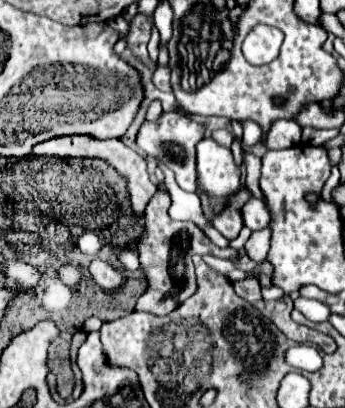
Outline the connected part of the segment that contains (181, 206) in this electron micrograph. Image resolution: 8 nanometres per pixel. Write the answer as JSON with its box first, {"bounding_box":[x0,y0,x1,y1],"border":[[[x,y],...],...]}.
{"bounding_box":[158,161,228,247],"border":[[[161,161],[158,162],[158,167],[165,175],[166,187],[170,191],[171,205],[168,209],[170,217],[172,219],[188,219],[188,221],[194,221],[202,231],[204,235],[218,247],[228,247],[228,239],[222,237],[206,219],[206,215],[202,213],[202,205],[200,205],[200,197],[196,193],[186,193],[178,187],[178,183],[175,181],[174,173]]]}

